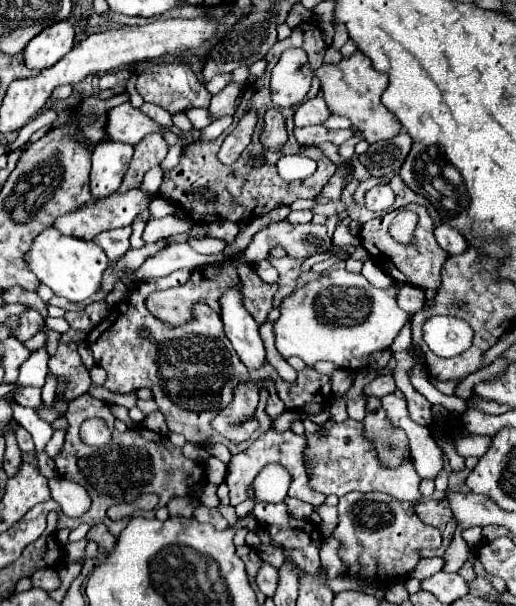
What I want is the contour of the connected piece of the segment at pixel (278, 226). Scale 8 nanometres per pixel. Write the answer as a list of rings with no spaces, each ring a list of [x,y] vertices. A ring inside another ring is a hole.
[[[278,220],[266,224],[252,236],[244,258],[250,262],[262,262],[276,246],[282,246],[288,256],[302,260],[312,254],[322,254],[330,250],[332,238],[328,238],[324,224],[290,224],[286,220]]]

